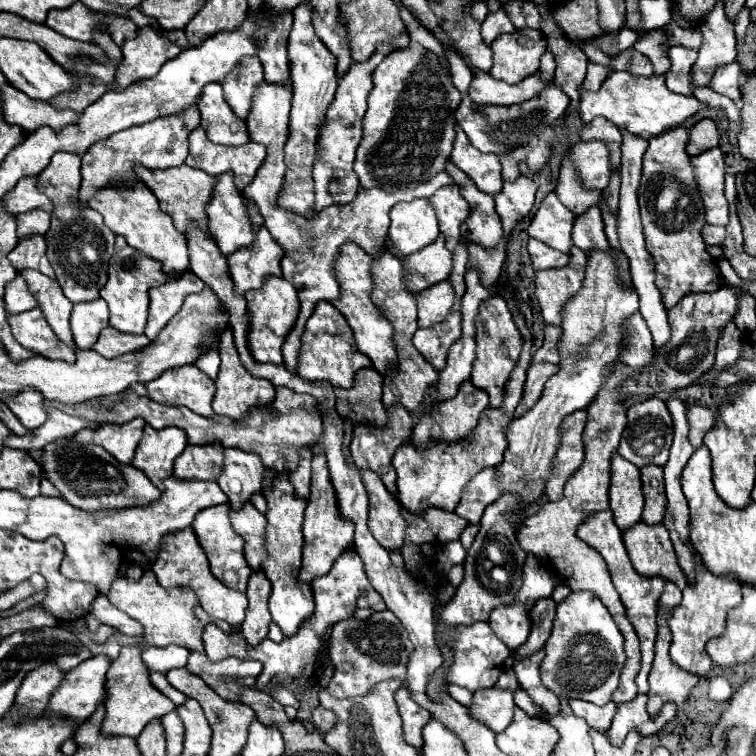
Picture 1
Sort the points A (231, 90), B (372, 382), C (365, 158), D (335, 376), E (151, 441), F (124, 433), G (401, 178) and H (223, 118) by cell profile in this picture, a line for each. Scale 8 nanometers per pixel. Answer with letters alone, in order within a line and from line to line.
A
B
C G
D
E
F
H

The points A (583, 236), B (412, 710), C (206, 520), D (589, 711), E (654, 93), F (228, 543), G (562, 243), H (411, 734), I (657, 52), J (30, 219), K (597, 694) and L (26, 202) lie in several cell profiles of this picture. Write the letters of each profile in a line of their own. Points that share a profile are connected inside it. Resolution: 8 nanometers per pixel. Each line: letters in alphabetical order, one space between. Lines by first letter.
A
B H
C F
D
E
G
I
J
K
L

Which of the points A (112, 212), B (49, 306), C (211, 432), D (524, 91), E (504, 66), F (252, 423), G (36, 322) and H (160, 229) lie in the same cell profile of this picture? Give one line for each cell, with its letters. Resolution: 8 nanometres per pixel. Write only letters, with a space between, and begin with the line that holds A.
A H
B
C F
D
E
G

